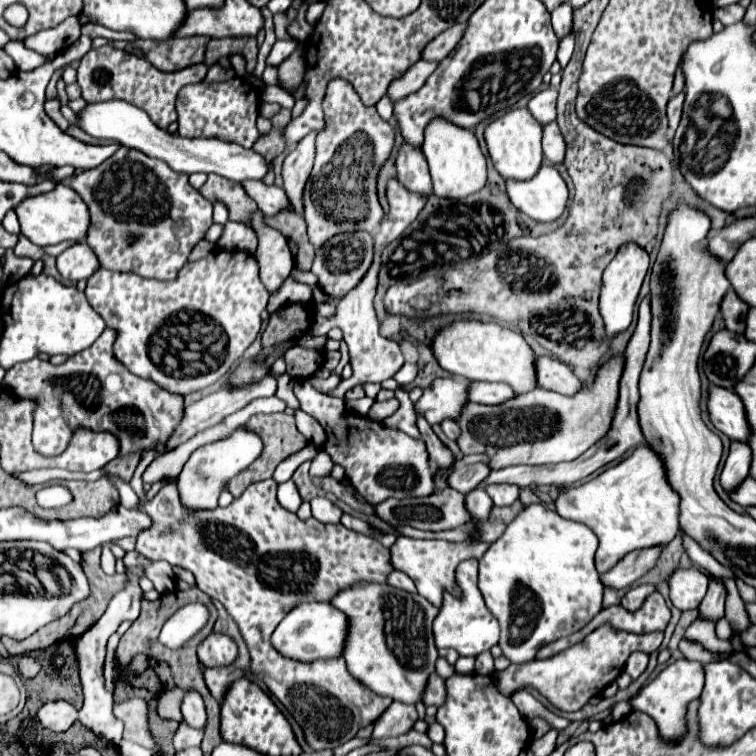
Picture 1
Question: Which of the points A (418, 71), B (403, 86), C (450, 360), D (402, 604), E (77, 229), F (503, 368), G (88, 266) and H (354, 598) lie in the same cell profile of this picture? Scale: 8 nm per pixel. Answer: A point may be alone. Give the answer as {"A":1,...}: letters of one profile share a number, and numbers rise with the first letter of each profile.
{"A":1,"B":1,"C":2,"D":3,"E":4,"F":2,"G":5,"H":3}

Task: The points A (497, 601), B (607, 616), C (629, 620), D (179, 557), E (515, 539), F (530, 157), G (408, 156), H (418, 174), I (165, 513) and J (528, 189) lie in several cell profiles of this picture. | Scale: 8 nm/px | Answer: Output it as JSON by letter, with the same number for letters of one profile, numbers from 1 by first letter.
{"A":1,"B":2,"C":2,"D":3,"E":1,"F":4,"G":5,"H":5,"I":3,"J":6}

